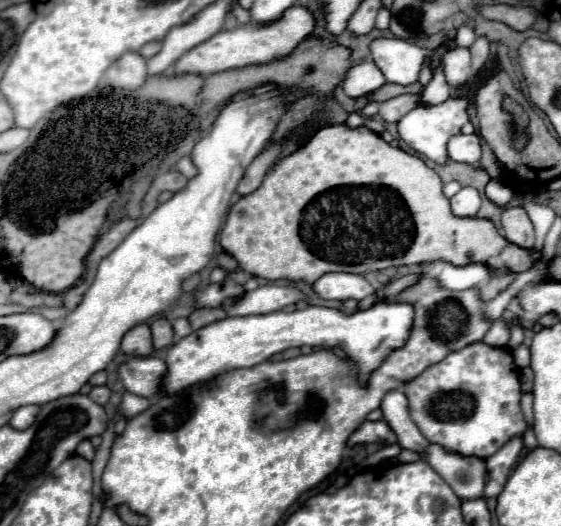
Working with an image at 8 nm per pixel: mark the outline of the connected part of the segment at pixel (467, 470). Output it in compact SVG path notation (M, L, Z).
M430 443L424 451L424 461L446 479L452 491L460 499L484 497L484 479L486 479L486 461L478 457L464 457L442 451L436 443Z

